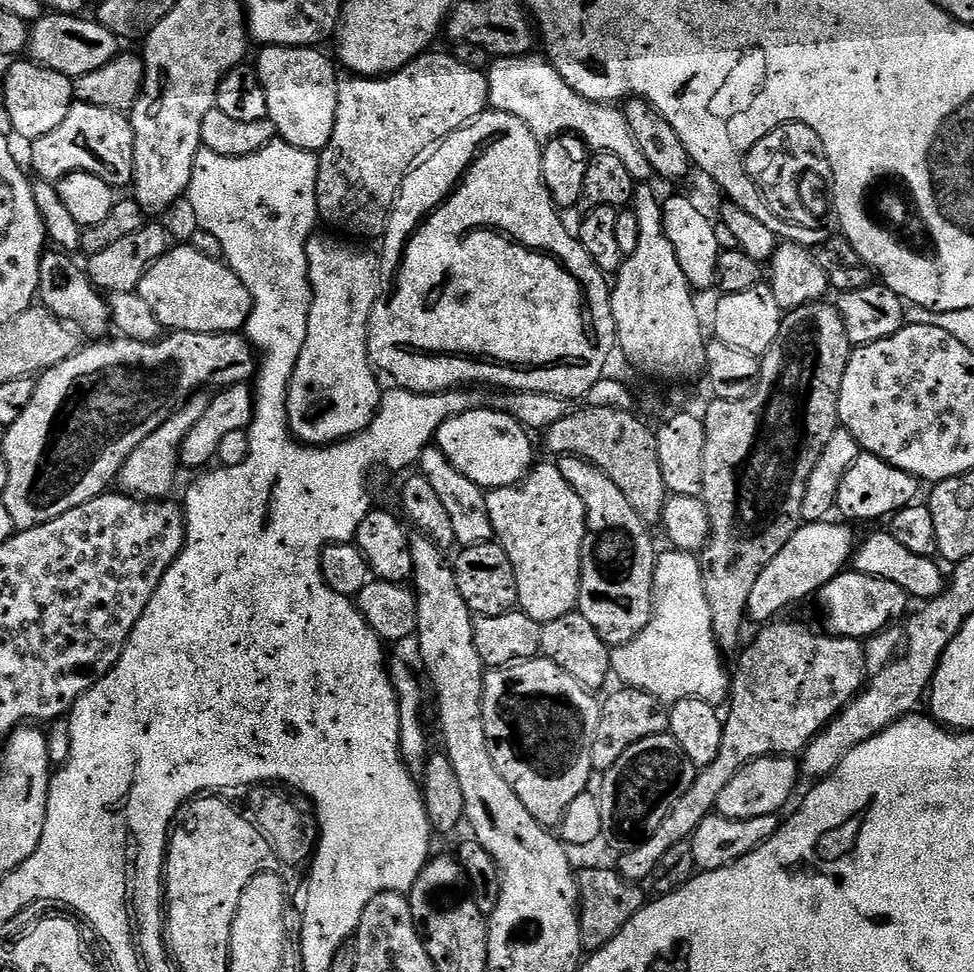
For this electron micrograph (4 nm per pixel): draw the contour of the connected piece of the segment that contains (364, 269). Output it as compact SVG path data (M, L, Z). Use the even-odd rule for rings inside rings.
M314 234L306 246L312 305L306 346L288 387L288 429L301 444L339 444L364 431L380 409L382 387L368 359L368 323L380 297L381 257L344 240Z

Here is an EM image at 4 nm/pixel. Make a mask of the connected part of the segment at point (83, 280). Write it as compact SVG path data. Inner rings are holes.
M60 250L45 251L42 262L40 263L40 291L38 300L49 312L53 312L65 324L71 326L77 333L92 336L88 338L100 338L104 331L109 331L110 317L108 315L108 303L101 295L95 284L88 278L87 271L75 264L71 255L65 254Z

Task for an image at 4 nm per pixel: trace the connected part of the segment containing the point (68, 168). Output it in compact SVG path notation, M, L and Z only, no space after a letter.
M73 103L70 114L50 134L32 141L33 173L39 179L59 182L66 174L85 172L105 180L112 188L127 189L134 174L134 130L125 113L102 106Z

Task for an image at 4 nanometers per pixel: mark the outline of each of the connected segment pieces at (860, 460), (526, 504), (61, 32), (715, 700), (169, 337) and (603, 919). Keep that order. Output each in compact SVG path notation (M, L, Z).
M861 451L858 458L854 458L854 466L846 470L846 478L842 478L842 486L838 486L838 498L835 511L841 512L843 519L852 520L880 520L890 518L907 504L917 503L916 496L922 488L921 481L906 474L906 470L898 470L898 466L890 466L890 462L882 462L874 454Z
M555 463L539 464L519 484L491 489L486 495L486 510L490 510L492 535L514 566L519 611L545 624L562 618L580 603L580 551L586 534L586 510Z
M45 14L35 21L30 30L30 56L37 64L46 66L47 68L56 68L58 74L66 74L73 78L82 74L90 74L90 70L102 70L102 66L106 66L106 62L110 62L113 58L121 55L122 41L110 30L106 30L106 26L102 26L99 19L84 20L83 15L78 16L61 16L59 14Z
M679 550L661 551L656 557L656 569L654 570L654 590L652 591L652 617L646 626L646 630L642 630L642 634L638 634L638 638L634 638L630 642L621 644L611 649L612 654L612 671L611 675L620 679L621 685L629 688L637 688L638 690L646 690L646 694L654 694L654 698L658 698L665 706L671 706L680 700L701 700L713 706L720 706L720 703L727 701L730 696L730 672L724 669L725 657L722 655L720 648L716 644L714 638L714 630L710 622L710 606L706 606L706 594L702 586L702 574L700 573L700 561L691 552L682 552Z
M169 331L153 342L134 342L133 340L116 338L113 344L100 343L104 342L89 343L92 344L89 348L81 347L70 358L66 358L66 362L62 362L50 371L43 373L36 380L34 398L30 402L30 406L26 406L26 410L22 410L22 418L18 418L18 422L7 425L5 432L8 433L4 436L2 455L6 458L6 466L10 466L10 482L6 482L2 502L6 506L6 510L10 510L10 518L14 518L17 529L23 530L45 524L62 514L66 514L66 510L74 510L74 506L82 506L94 498L105 495L119 477L122 466L134 450L134 446L138 446L138 442L142 442L142 438L150 438L150 434L154 434L154 430L158 430L158 426L162 426L162 422L166 422L166 418L170 418L189 396L197 390L219 390L228 388L231 384L248 384L255 377L258 367L257 353L247 336L240 332Z
M615 867L579 869L576 884L580 888L580 941L588 954L613 940L646 903L643 887L620 875Z

